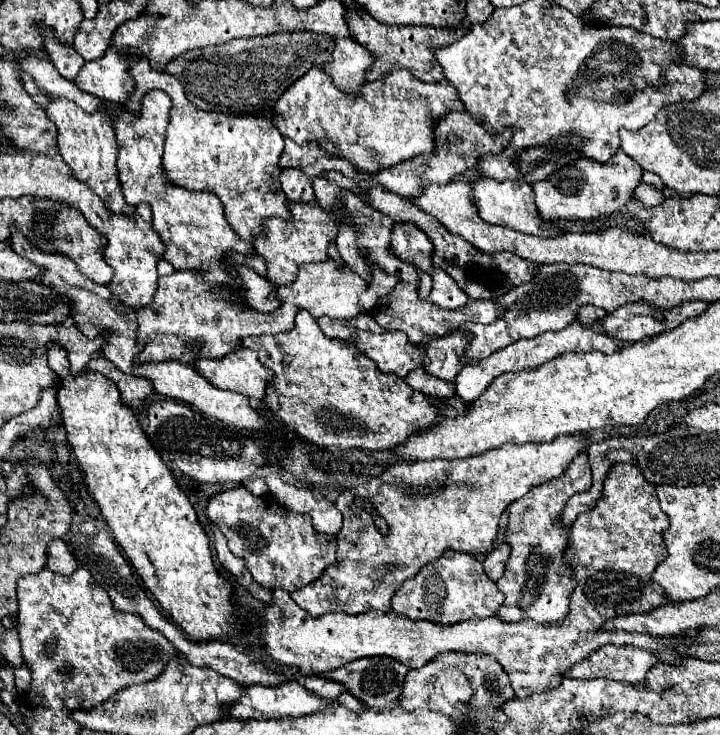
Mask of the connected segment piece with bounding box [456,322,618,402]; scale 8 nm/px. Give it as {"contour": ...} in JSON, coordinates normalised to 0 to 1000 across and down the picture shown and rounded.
{"contour":[[[794,438],[786,449],[775,449],[775,452],[756,452],[739,463],[722,463],[722,465],[714,465],[686,482],[681,482],[678,487],[669,487],[667,493],[661,495],[650,495],[642,501],[642,506],[636,509],[633,514],[633,539],[639,539],[644,547],[658,547],[678,525],[686,514],[692,514],[694,509],[700,506],[719,506],[719,503],[733,503],[733,501],[744,501],[783,479],[822,479],[822,476],[831,476],[831,479],[853,479],[858,476],[858,468],[856,463],[850,463],[844,454],[839,452],[831,452],[831,449],[819,449],[819,446],[811,446],[806,444],[803,438]]]}

